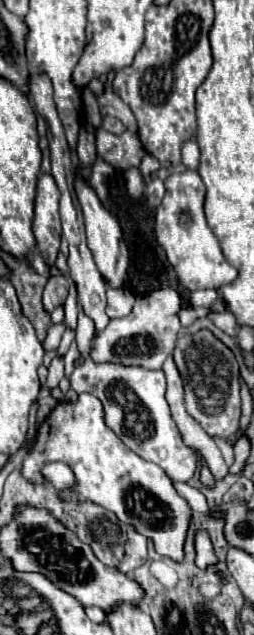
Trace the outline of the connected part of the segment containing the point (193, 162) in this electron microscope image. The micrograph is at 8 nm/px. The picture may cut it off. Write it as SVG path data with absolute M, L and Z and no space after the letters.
M195 140L185 142L181 156L183 156L185 168L189 168L189 170L197 170L199 168L199 146L197 146Z

